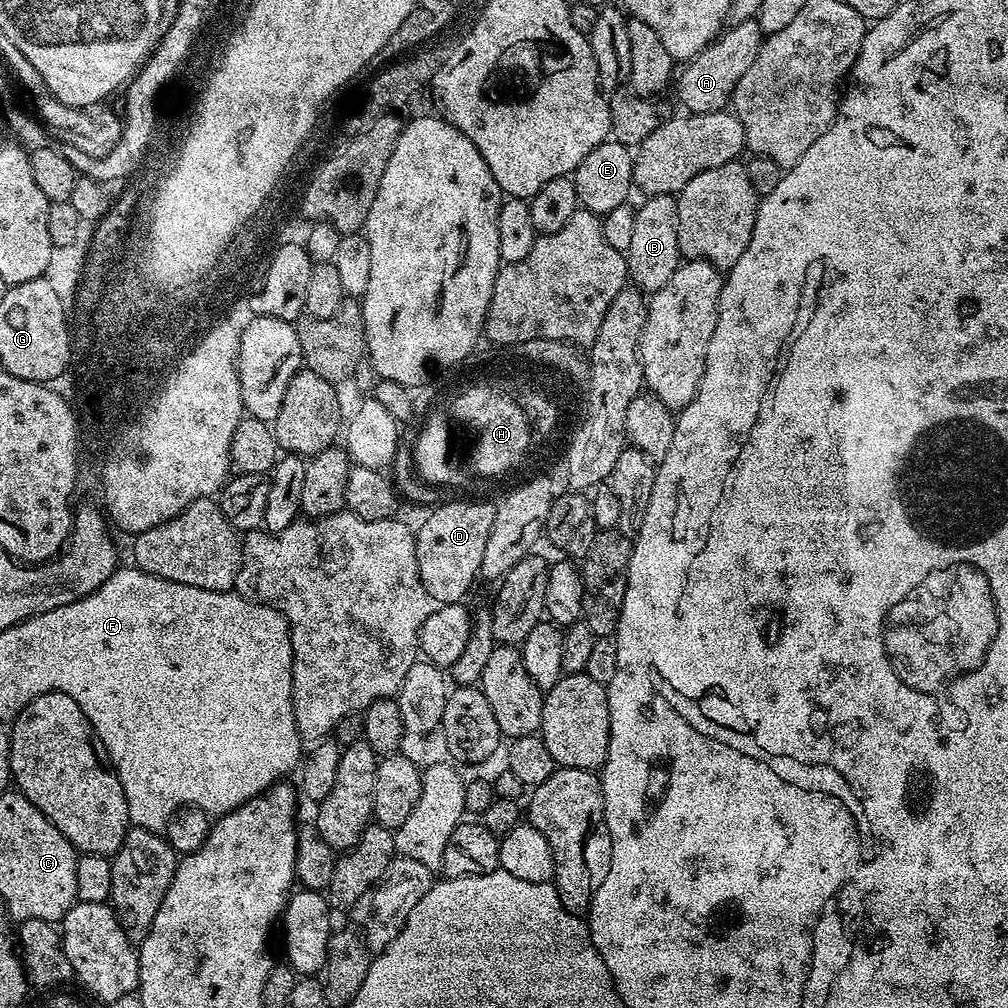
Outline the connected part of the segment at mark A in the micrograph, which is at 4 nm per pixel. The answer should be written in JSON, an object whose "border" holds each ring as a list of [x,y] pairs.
{"border":[[[747,20],[729,27],[696,58],[687,61],[679,78],[678,96],[689,113],[710,113],[721,111],[730,101],[738,82],[758,58],[763,44],[764,33],[756,20]]]}

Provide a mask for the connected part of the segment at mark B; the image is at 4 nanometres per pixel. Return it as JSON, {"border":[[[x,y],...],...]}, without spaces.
{"border":[[[649,195],[645,199],[644,205],[636,208],[636,217],[634,218],[634,231],[630,241],[630,250],[628,257],[628,274],[631,283],[639,288],[645,294],[657,292],[670,278],[675,274],[676,269],[682,263],[680,247],[678,246],[678,206],[676,205],[675,195]]]}

